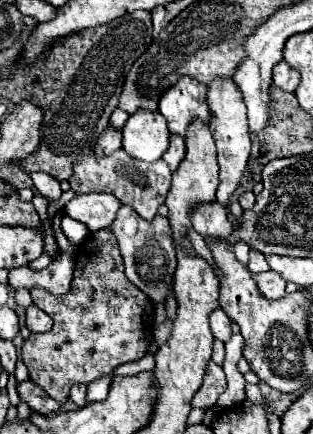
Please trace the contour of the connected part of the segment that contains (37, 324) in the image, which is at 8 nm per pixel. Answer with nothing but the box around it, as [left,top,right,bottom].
[26,304,52,332]

